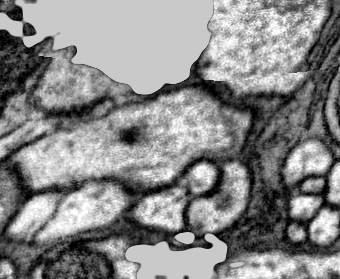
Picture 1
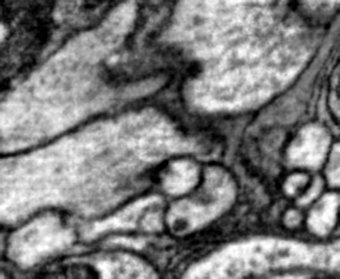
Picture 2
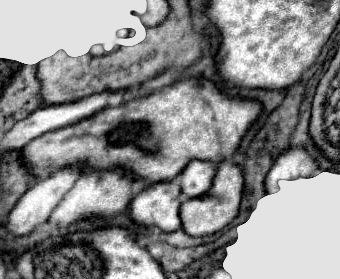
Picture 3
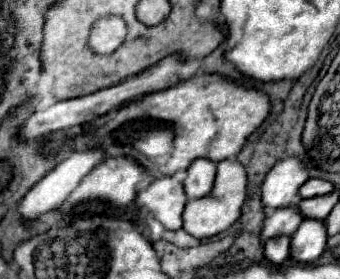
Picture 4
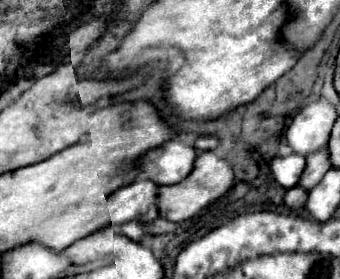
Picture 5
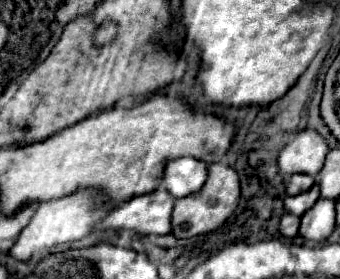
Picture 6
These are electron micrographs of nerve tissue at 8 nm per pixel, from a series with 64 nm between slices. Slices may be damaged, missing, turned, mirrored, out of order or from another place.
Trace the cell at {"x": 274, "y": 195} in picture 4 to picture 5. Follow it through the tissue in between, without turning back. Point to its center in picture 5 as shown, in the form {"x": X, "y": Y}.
{"x": 309, "y": 132}

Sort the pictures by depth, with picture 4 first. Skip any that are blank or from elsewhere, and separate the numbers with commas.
4, 3, 1, 6, 2, 5

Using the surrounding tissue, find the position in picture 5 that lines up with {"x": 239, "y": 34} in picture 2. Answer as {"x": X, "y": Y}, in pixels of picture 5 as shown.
{"x": 238, "y": 20}

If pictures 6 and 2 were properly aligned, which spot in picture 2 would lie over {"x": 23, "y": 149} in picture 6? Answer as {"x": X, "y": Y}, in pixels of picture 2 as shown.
{"x": 23, "y": 149}

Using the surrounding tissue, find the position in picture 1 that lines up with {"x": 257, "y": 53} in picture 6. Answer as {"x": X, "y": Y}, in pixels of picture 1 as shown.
{"x": 248, "y": 54}

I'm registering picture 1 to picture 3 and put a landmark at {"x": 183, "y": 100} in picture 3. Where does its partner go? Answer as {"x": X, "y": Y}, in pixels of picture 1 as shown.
{"x": 192, "y": 99}

